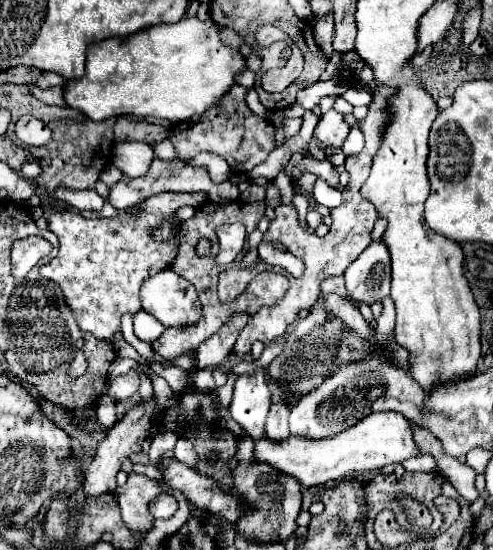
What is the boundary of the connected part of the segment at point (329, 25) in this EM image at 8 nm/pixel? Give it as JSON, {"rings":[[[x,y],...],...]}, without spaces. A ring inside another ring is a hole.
{"rings":[[[315,16],[313,18],[313,34],[315,34],[315,40],[323,48],[327,58],[331,58],[335,52],[331,48],[331,36],[335,36],[335,22],[331,20],[331,16]]]}

